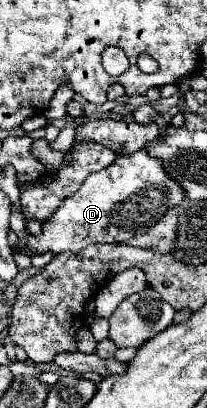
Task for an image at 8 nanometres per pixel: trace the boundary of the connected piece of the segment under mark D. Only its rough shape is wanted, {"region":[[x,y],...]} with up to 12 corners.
{"region":[[118,157],[30,235],[78,253],[146,233],[186,199],[162,159]]}

